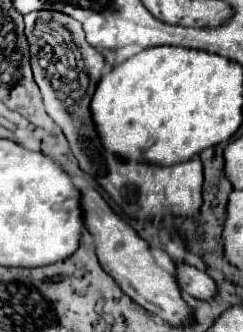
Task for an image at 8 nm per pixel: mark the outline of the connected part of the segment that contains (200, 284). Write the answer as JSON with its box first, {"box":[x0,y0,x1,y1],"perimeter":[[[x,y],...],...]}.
{"box":[175,263,215,299],"perimeter":[[[175,263],[175,265],[177,265],[175,279],[183,293],[195,299],[209,299],[215,295],[215,281],[205,271],[195,269],[193,265],[183,265],[183,263]]]}

